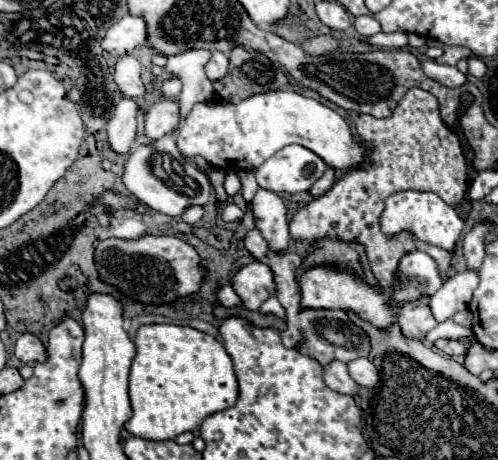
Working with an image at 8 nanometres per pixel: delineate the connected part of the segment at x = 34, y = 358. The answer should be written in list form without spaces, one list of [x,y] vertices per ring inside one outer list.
[[[21,334],[15,342],[15,358],[19,358],[23,364],[31,362],[43,362],[45,360],[45,348],[33,334]]]

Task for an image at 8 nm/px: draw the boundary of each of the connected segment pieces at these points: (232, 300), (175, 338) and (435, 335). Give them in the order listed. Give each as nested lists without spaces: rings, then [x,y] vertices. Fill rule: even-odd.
[[[221,286],[219,292],[217,292],[217,300],[223,306],[237,306],[237,304],[241,304],[239,296],[235,294],[235,290],[231,286]]]
[[[147,324],[139,326],[135,336],[137,356],[131,364],[129,394],[133,416],[125,430],[143,440],[175,440],[213,412],[231,408],[239,396],[239,384],[231,356],[213,336],[189,326]]]
[[[447,320],[447,322],[443,322],[443,324],[437,324],[437,326],[427,334],[427,340],[429,340],[429,342],[435,342],[435,340],[439,340],[439,338],[447,338],[447,340],[463,340],[463,338],[469,338],[469,340],[475,340],[471,328],[459,326],[459,324],[455,324],[453,320]]]

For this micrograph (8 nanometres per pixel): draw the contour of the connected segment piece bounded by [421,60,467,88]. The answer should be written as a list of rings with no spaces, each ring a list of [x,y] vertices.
[[[425,60],[421,64],[423,72],[431,78],[431,80],[437,80],[439,84],[443,86],[449,86],[449,88],[455,88],[455,86],[461,86],[467,78],[465,74],[461,74],[455,66],[447,66],[447,64],[439,64],[435,60]]]

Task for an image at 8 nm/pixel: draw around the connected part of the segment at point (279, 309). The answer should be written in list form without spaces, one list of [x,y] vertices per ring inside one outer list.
[[[271,296],[268,300],[259,308],[259,312],[265,312],[265,314],[275,314],[279,318],[285,318],[285,312],[283,312],[283,306],[279,304],[276,296]]]

